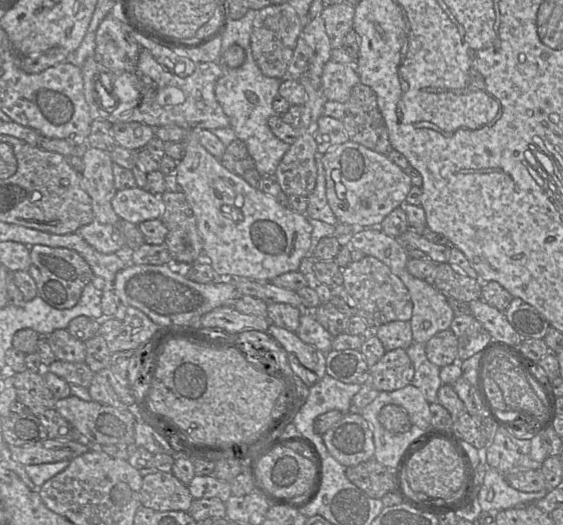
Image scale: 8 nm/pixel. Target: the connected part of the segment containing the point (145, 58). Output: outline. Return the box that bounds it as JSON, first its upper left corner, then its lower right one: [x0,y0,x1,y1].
[81,49,230,129]

